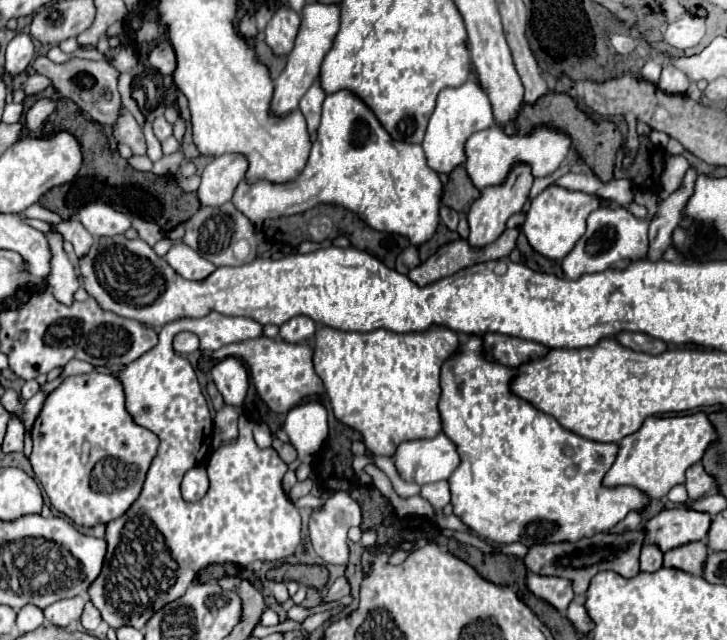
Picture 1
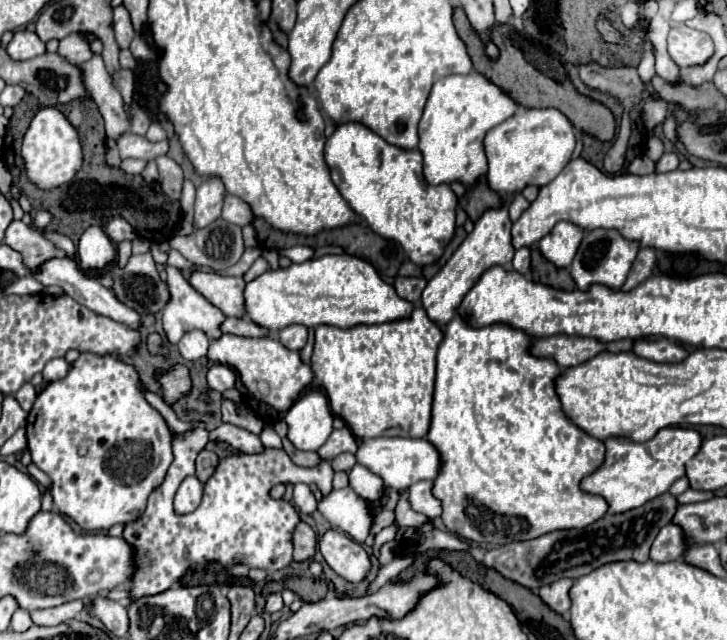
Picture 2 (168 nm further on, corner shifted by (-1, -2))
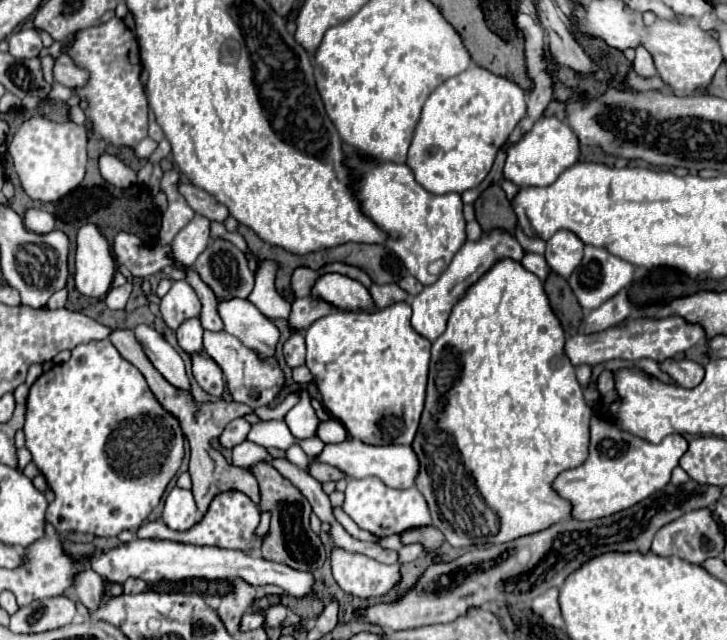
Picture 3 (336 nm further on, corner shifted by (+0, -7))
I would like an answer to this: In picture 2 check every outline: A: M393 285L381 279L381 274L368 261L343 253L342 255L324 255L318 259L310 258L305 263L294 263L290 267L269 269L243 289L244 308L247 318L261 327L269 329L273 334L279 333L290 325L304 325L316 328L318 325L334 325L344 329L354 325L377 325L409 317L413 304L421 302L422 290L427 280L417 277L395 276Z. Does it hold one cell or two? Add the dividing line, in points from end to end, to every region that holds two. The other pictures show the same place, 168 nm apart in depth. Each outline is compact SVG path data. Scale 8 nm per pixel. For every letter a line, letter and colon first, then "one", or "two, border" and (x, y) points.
A: two, border (393, 285), (395, 292), (412, 304)

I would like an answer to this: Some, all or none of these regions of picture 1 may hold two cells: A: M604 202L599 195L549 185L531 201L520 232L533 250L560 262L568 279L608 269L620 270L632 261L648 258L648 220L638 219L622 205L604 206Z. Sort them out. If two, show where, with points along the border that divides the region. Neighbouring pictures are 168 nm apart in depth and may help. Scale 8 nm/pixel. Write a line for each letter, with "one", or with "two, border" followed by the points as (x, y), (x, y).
A: two, border (603, 205), (586, 218), (584, 232), (559, 261)

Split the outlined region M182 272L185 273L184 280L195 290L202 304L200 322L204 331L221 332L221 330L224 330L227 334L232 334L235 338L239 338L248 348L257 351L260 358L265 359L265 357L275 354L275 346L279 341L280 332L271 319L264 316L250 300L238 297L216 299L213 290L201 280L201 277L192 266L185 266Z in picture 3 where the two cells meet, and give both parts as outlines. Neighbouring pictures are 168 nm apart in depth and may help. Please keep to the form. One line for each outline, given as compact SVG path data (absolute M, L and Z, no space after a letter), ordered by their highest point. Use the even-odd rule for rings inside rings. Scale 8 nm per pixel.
M185 266L182 272L185 273L184 280L195 290L202 304L200 322L204 331L221 332L221 330L224 330L223 321L221 321L221 317L217 312L218 299L215 298L213 290L201 280L201 277L192 266Z
M238 297L218 299L217 312L224 331L257 351L260 358L275 354L280 332L250 300Z

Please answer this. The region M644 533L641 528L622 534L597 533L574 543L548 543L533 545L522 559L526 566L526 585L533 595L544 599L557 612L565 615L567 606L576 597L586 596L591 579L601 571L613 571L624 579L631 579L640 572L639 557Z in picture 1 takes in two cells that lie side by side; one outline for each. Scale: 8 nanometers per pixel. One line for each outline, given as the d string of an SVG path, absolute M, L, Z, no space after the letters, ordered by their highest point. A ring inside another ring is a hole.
M641 528L622 534L597 533L574 543L548 543L533 545L522 559L526 570L533 574L562 577L572 584L576 597L586 596L591 579L601 571L613 571L624 579L631 579L640 572L639 557L643 546L644 533Z
M527 571L526 585L533 595L544 599L562 615L565 615L567 606L576 598L571 582L562 577L533 574Z

